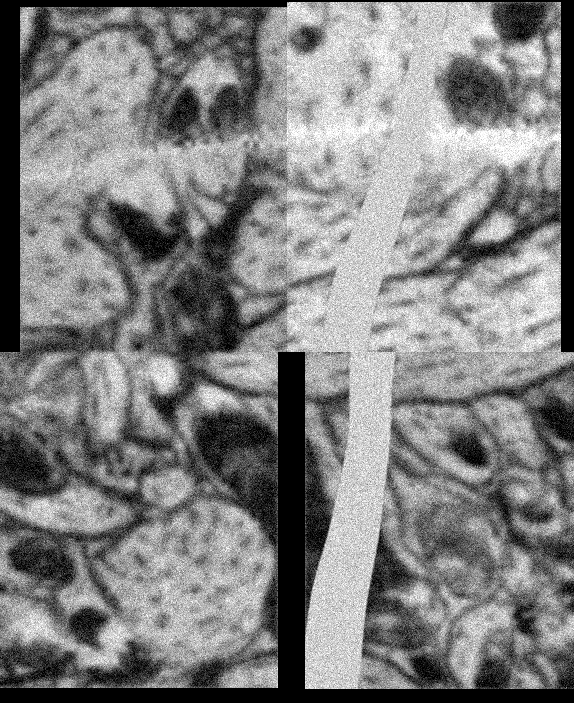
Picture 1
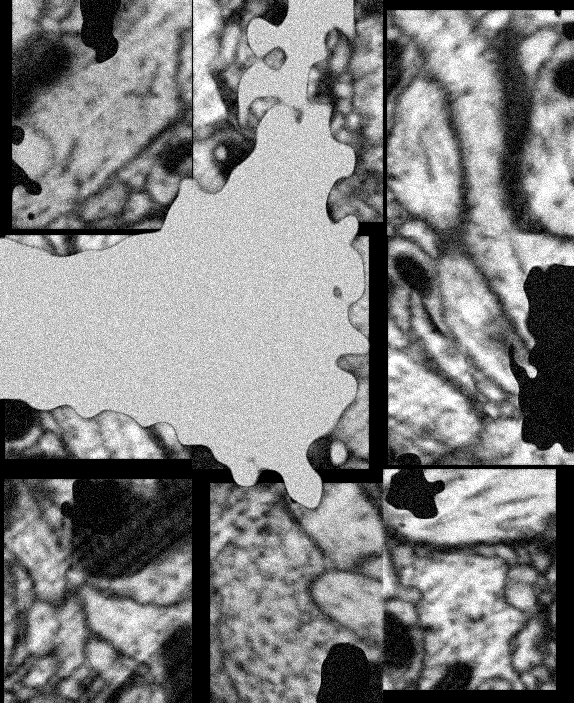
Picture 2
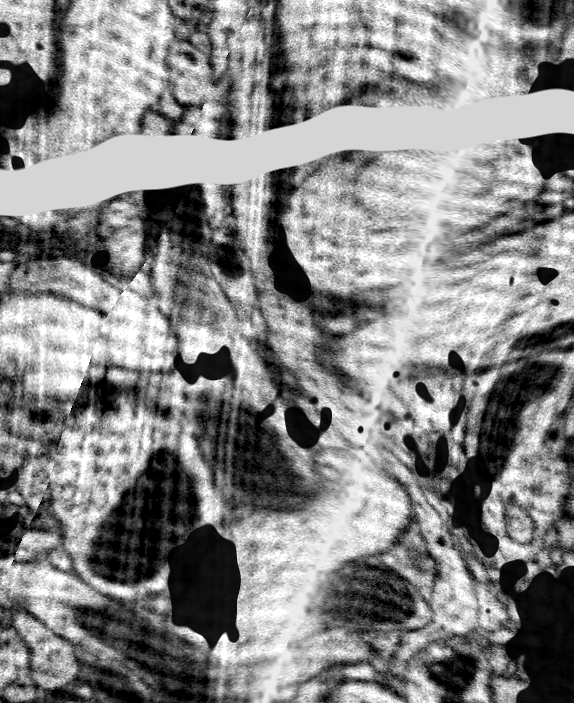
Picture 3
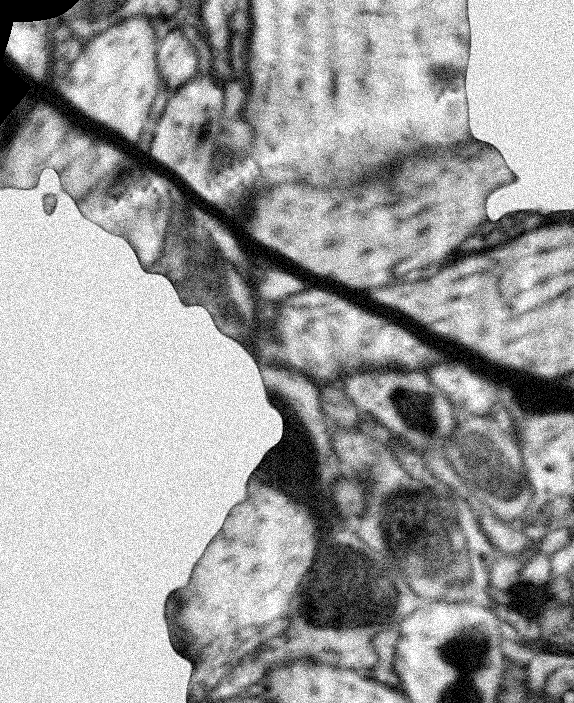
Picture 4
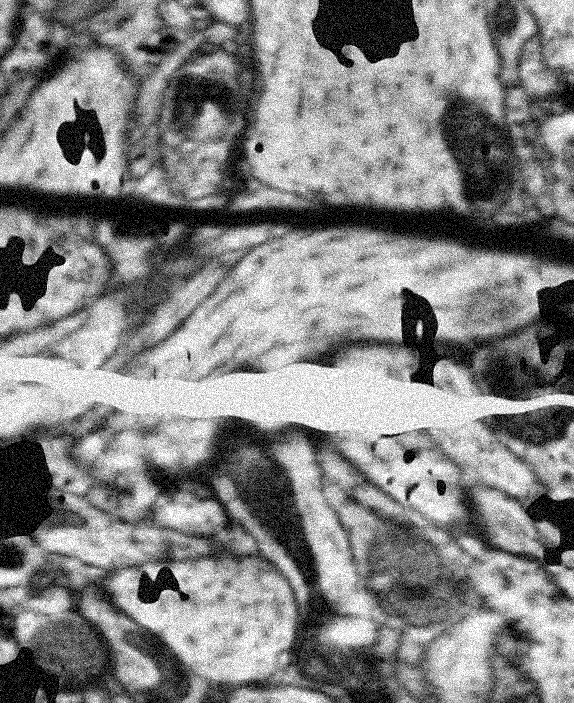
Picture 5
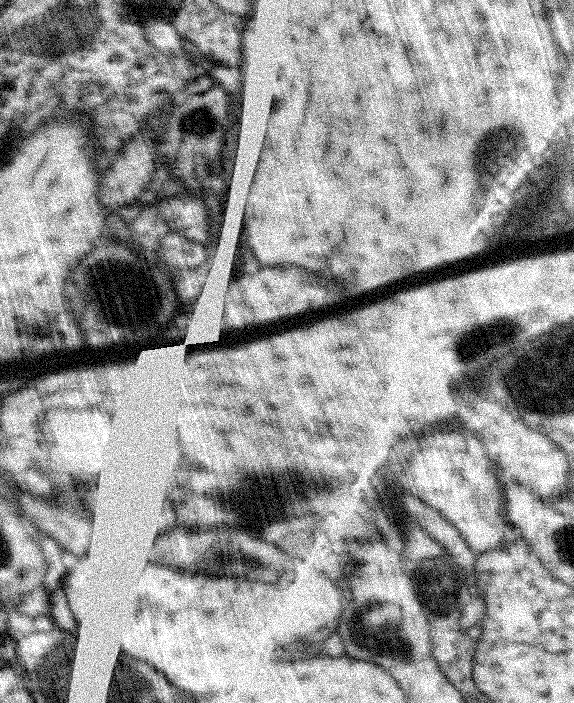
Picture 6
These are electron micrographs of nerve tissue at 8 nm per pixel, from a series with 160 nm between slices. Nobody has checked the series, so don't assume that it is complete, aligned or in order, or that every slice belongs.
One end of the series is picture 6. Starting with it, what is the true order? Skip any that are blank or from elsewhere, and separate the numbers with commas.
6, 5, 1, 4, 3, 2

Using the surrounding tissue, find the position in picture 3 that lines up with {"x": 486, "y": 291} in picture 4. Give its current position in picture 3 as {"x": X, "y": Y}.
{"x": 530, "y": 266}

